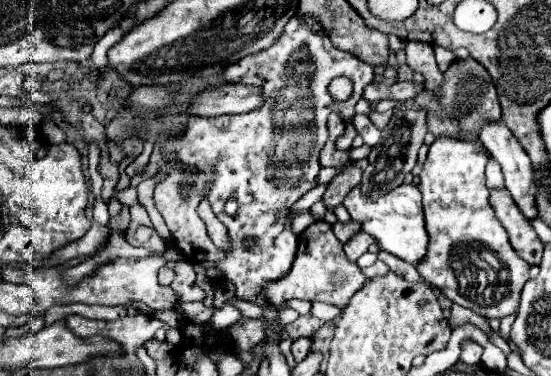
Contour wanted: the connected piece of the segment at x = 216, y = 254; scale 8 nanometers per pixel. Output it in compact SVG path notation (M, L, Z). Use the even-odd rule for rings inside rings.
M296 17L288 21L276 45L264 49L260 55L244 57L236 65L230 65L224 73L224 81L260 85L266 103L248 115L190 119L184 135L166 145L168 161L176 159L186 167L172 167L168 177L154 189L154 205L166 219L174 241L190 251L184 257L190 261L216 263L222 279L234 283L238 299L268 305L262 299L260 289L264 281L280 279L292 267L298 239L292 233L288 213L290 207L316 185L316 175L320 171L318 151L328 141L328 115L340 113L346 119L346 133L336 139L336 147L350 149L352 139L356 137L350 117L354 115L356 101L362 97L364 85L368 85L372 77L374 69L354 55L336 49L316 21ZM340 75L348 77L354 87L346 101L336 101L328 91L330 81ZM188 147L200 147L200 155L188 153ZM186 181L192 189L184 195L178 183ZM204 191L212 211L228 227L230 249L226 251L210 241L204 221L194 215L198 195L202 201ZM232 195L240 205L234 217L224 213L224 201ZM194 221L200 221L200 235L194 235ZM246 237L254 237L256 245L248 247L244 243Z

